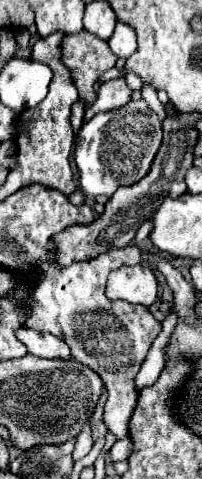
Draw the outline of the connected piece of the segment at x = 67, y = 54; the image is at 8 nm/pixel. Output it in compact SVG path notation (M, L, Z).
M81 31L77 37L65 37L61 43L61 63L71 71L79 99L87 109L95 103L95 83L107 69L115 67L115 61L117 57L107 41L89 31Z

